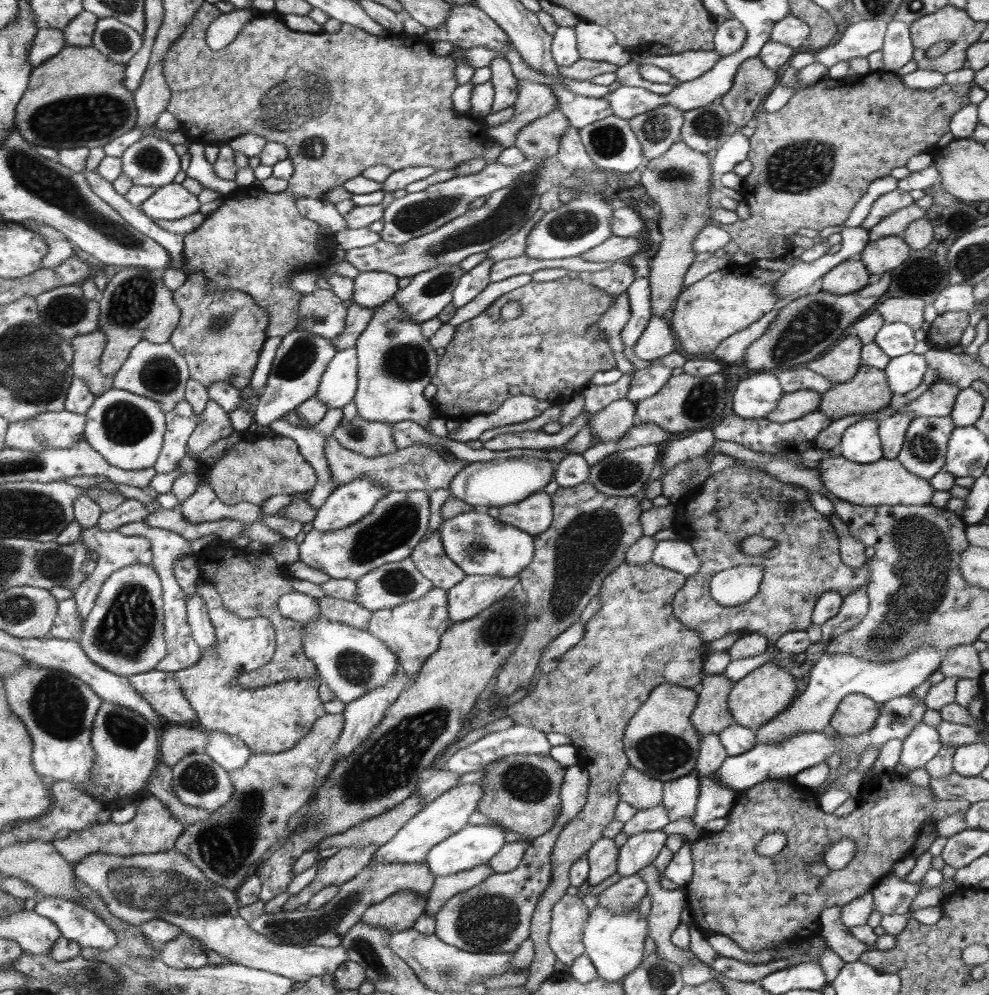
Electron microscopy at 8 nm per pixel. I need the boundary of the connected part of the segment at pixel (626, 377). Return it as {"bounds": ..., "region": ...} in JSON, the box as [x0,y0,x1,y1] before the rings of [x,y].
{"bounds":[581,372,631,419],"region":[[[627,372],[614,384],[597,385],[591,382],[586,385],[581,393],[585,399],[584,411],[588,412],[589,419],[592,419],[592,415],[606,408],[614,400],[625,398],[628,394],[630,380],[631,376]]]}

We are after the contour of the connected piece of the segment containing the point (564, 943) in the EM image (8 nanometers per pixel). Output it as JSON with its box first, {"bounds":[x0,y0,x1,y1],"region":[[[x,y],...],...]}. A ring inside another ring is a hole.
{"bounds":[548,894,589,965],"region":[[[564,894],[552,907],[548,944],[558,961],[571,965],[575,958],[585,954],[582,936],[589,912],[582,899],[577,895]]]}

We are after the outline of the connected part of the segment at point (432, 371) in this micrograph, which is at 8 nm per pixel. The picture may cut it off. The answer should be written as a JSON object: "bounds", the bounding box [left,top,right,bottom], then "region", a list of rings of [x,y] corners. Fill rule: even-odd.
{"bounds":[353,298,438,430],"region":[[[393,298],[375,308],[374,317],[358,338],[357,392],[353,404],[358,414],[370,422],[395,423],[412,420],[428,430],[428,419],[433,407],[424,398],[426,386],[436,374],[438,359],[435,348],[420,331],[417,323],[411,322]]]}

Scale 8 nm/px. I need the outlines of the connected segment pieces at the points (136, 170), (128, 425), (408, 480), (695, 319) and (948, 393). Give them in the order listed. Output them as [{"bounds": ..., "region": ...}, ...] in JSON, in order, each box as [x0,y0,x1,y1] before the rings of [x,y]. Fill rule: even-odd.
[{"bounds":[120,132,187,188],"region":[[[158,132],[142,136],[126,148],[120,159],[122,172],[130,177],[132,185],[158,188],[172,182],[180,184],[187,177],[181,170],[181,156]]]},{"bounds":[84,387,166,470],"region":[[[112,387],[105,394],[95,396],[94,403],[84,415],[85,440],[102,454],[106,462],[122,470],[142,470],[155,465],[166,432],[165,413],[158,402]]]},{"bounds":[324,435,469,493],"region":[[[332,435],[326,438],[324,450],[330,476],[336,484],[342,486],[354,478],[372,478],[390,491],[424,490],[428,493],[432,490],[447,490],[452,478],[469,463],[464,459],[444,459],[432,448],[428,448],[428,444],[414,444],[408,448],[397,449],[392,454],[368,458],[344,448]]]},{"bounds":[671,263,783,354],"region":[[[730,263],[686,287],[672,309],[671,326],[680,346],[690,354],[715,352],[718,343],[732,334],[748,329],[754,322],[776,308],[773,285],[783,272],[761,270],[753,263]]]},{"bounds":[898,381,961,417],"region":[[[936,381],[929,390],[899,408],[898,413],[910,413],[914,416],[945,417],[951,414],[954,404],[956,404],[957,395],[961,392],[956,384]]]}]

